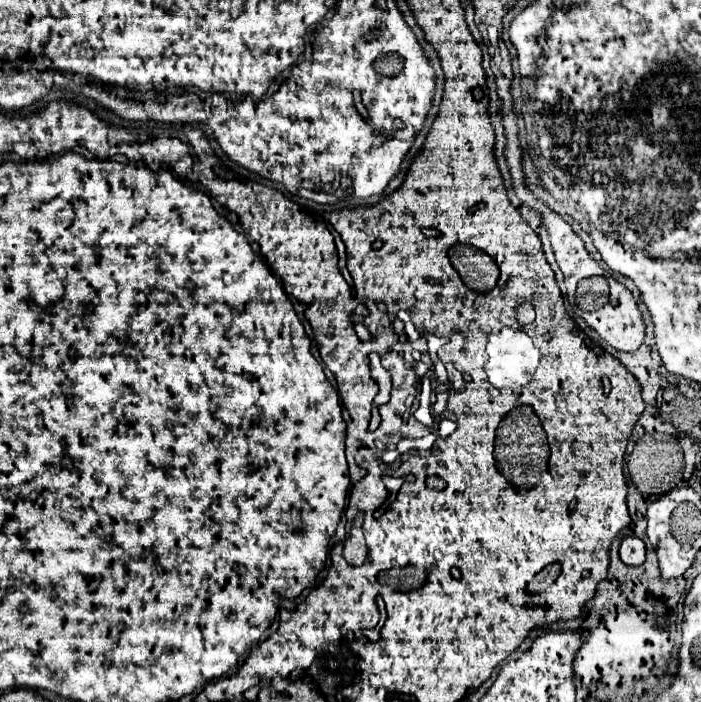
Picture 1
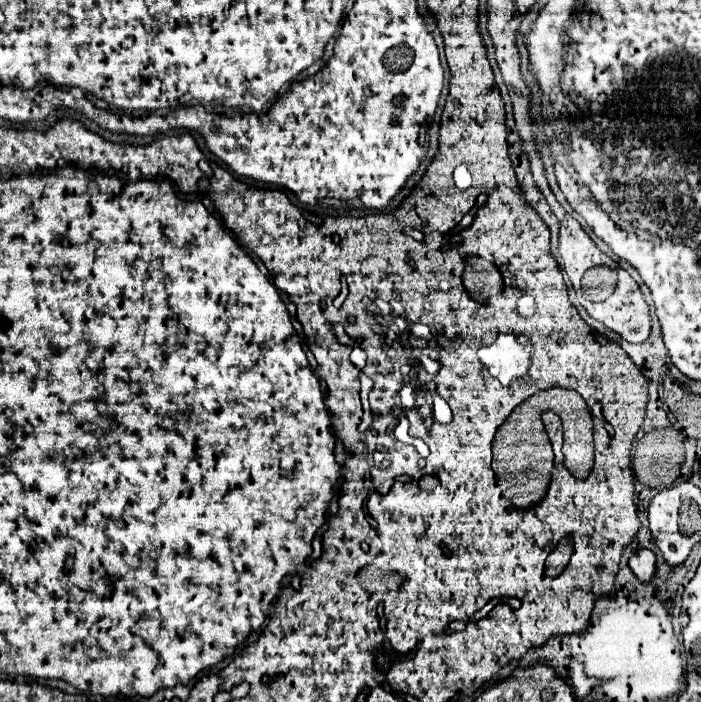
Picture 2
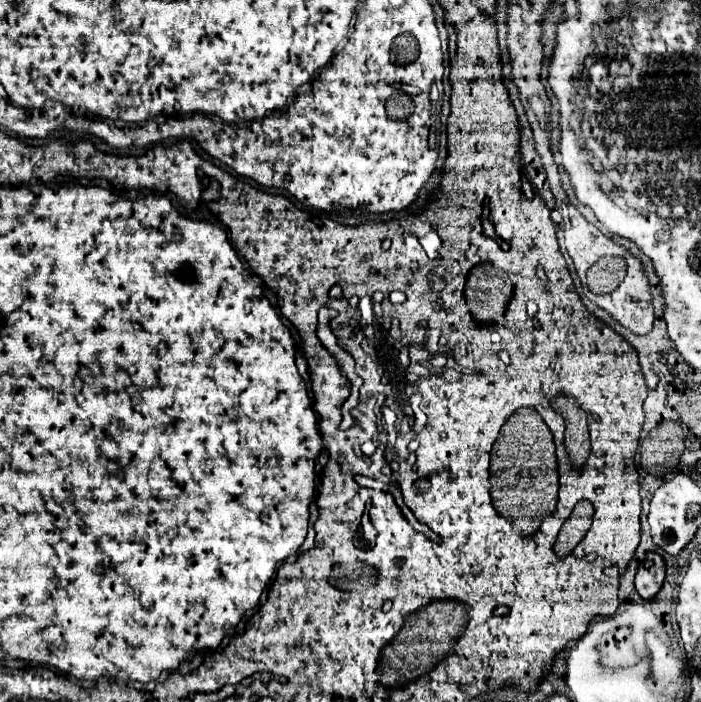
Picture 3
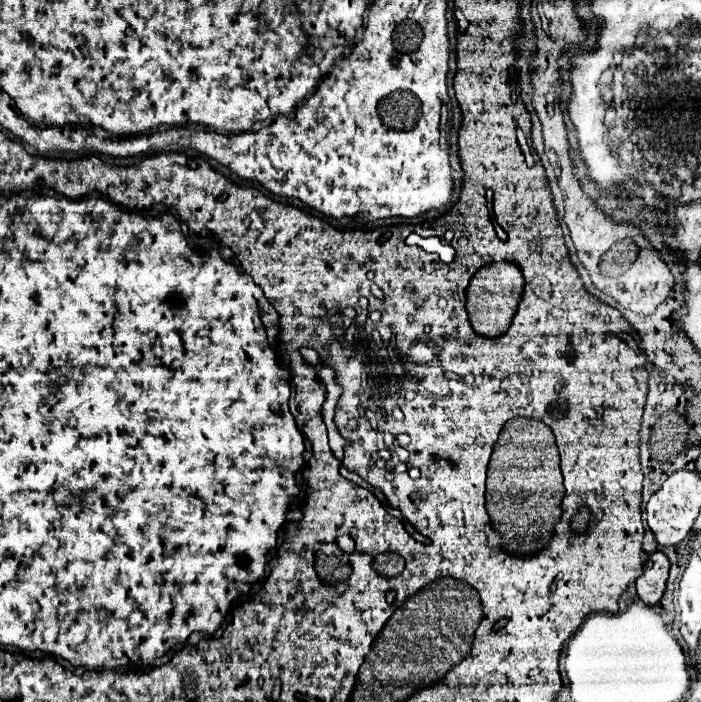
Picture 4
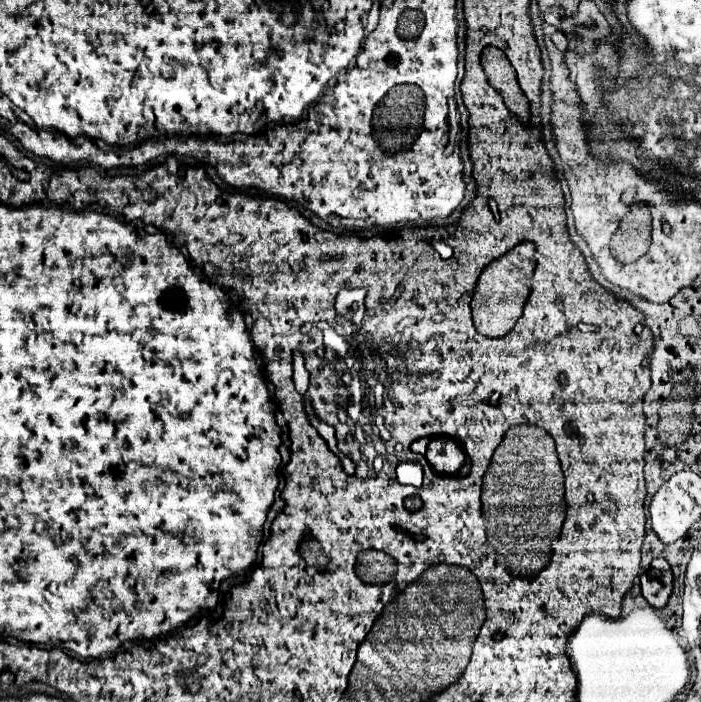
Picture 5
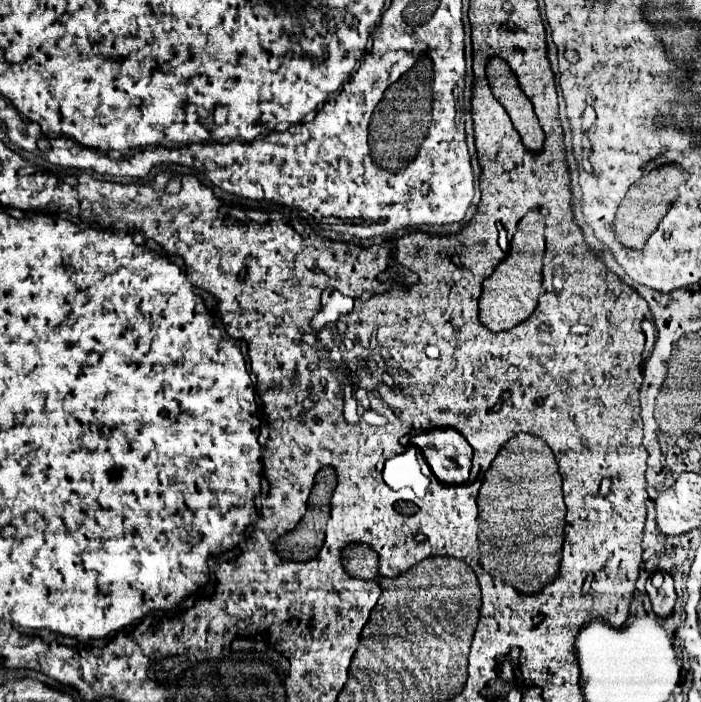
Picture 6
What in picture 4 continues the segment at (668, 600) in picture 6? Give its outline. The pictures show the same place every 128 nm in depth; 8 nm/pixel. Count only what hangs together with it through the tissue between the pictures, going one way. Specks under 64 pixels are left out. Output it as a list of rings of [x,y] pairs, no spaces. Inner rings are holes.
[[[662,552],[650,554],[648,562],[644,564],[642,576],[636,580],[636,592],[644,604],[652,606],[662,598],[666,590],[666,580],[668,580],[668,568],[670,568],[670,562],[666,554]]]

